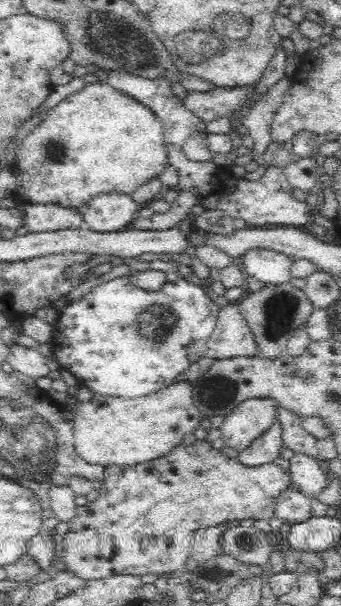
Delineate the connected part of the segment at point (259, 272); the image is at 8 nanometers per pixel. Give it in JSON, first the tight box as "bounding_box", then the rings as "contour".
{"bounding_box":[238,248,293,285],"contour":[[[254,248],[244,254],[244,263],[238,262],[247,277],[265,285],[278,285],[290,281],[293,261],[273,249]]]}

